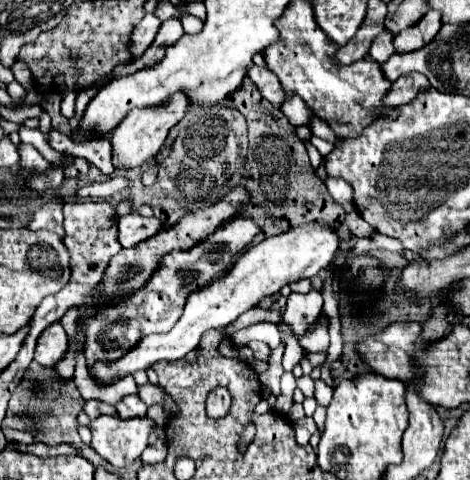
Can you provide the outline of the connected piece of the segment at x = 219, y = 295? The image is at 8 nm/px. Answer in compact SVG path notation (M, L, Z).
M321 223L297 225L281 235L269 237L263 243L249 247L223 279L217 279L205 285L205 289L199 289L197 293L189 295L181 319L175 323L175 327L169 333L147 335L141 341L141 345L137 345L137 349L131 349L125 357L121 357L121 361L115 361L113 365L97 365L97 369L93 369L93 375L101 379L113 379L119 375L125 377L139 369L149 369L149 365L157 361L183 359L189 351L193 351L199 345L199 339L207 329L227 327L241 313L255 307L259 299L279 293L281 287L293 281L317 275L333 261L337 249L339 249L337 231Z

